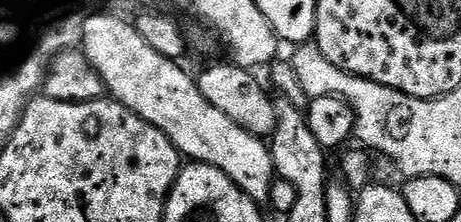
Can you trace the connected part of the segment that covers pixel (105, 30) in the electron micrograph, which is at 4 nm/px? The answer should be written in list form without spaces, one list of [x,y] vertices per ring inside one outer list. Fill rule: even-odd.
[[[93,17],[83,25],[83,52],[103,79],[108,96],[125,109],[154,125],[181,154],[199,165],[210,165],[227,175],[252,201],[269,201],[275,172],[270,146],[262,138],[251,135],[231,123],[223,111],[211,107],[203,99],[196,80],[188,77],[178,62],[159,55],[139,35],[136,24],[117,17]]]

